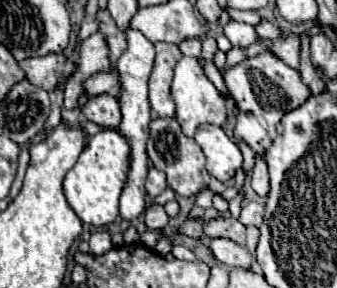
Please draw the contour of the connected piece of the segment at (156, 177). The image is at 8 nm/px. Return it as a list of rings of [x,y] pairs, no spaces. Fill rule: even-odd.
[[[150,167],[148,169],[148,179],[146,179],[146,193],[148,193],[148,197],[150,199],[158,197],[166,187],[168,187],[168,183],[166,183],[164,171],[160,171],[156,167]]]

